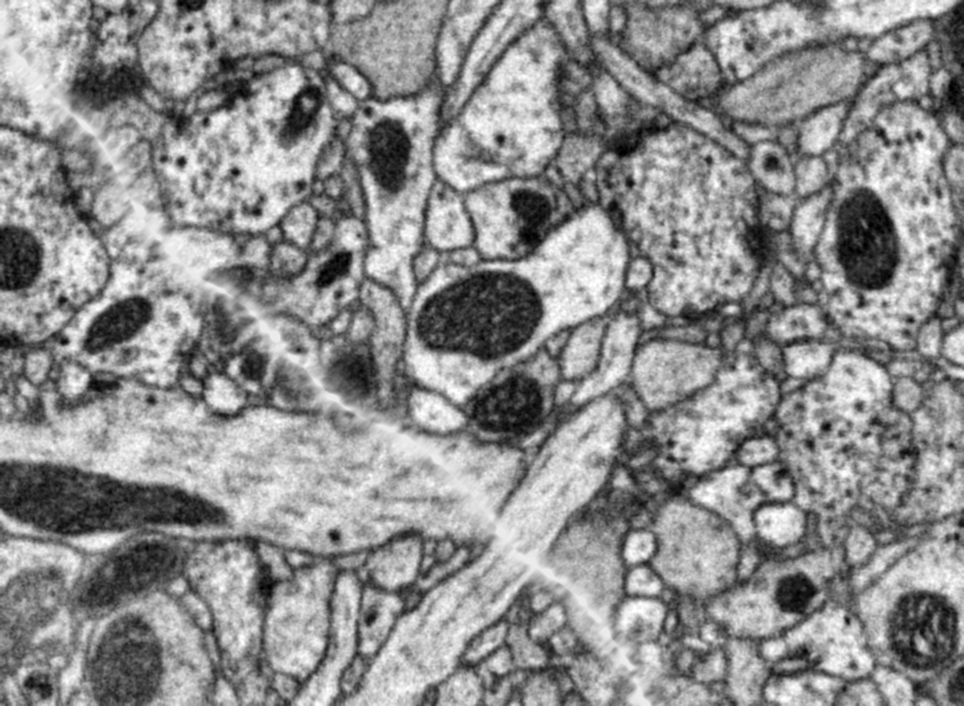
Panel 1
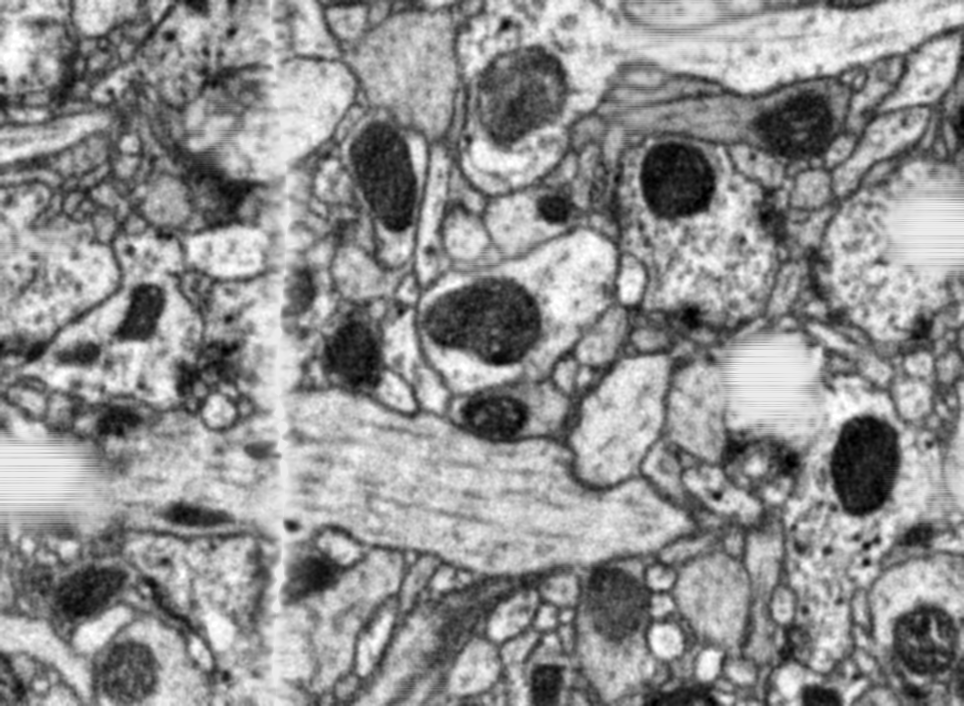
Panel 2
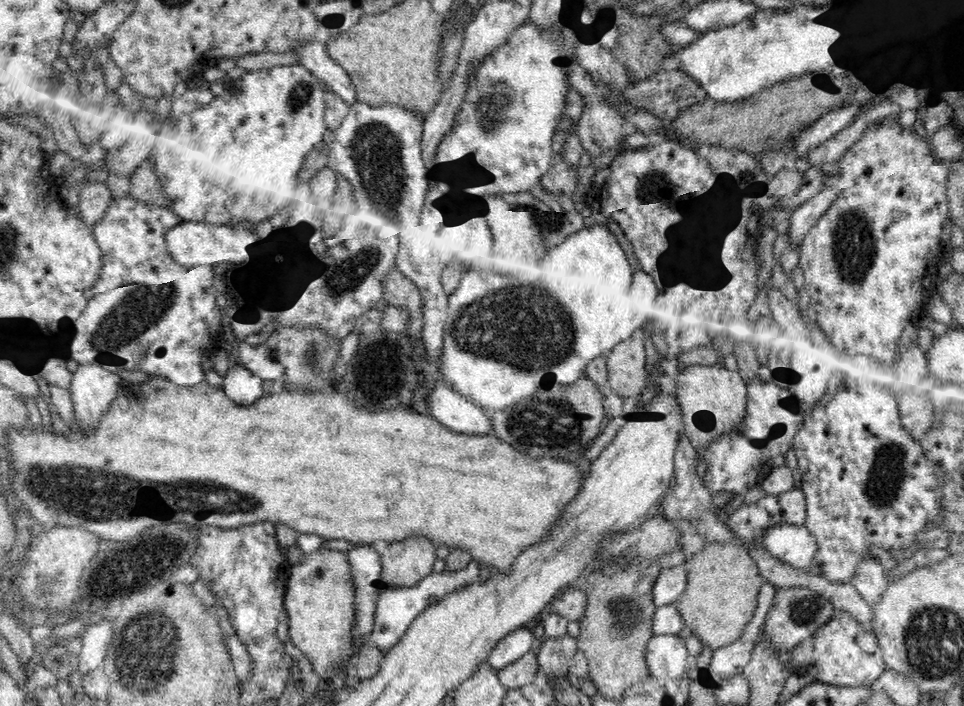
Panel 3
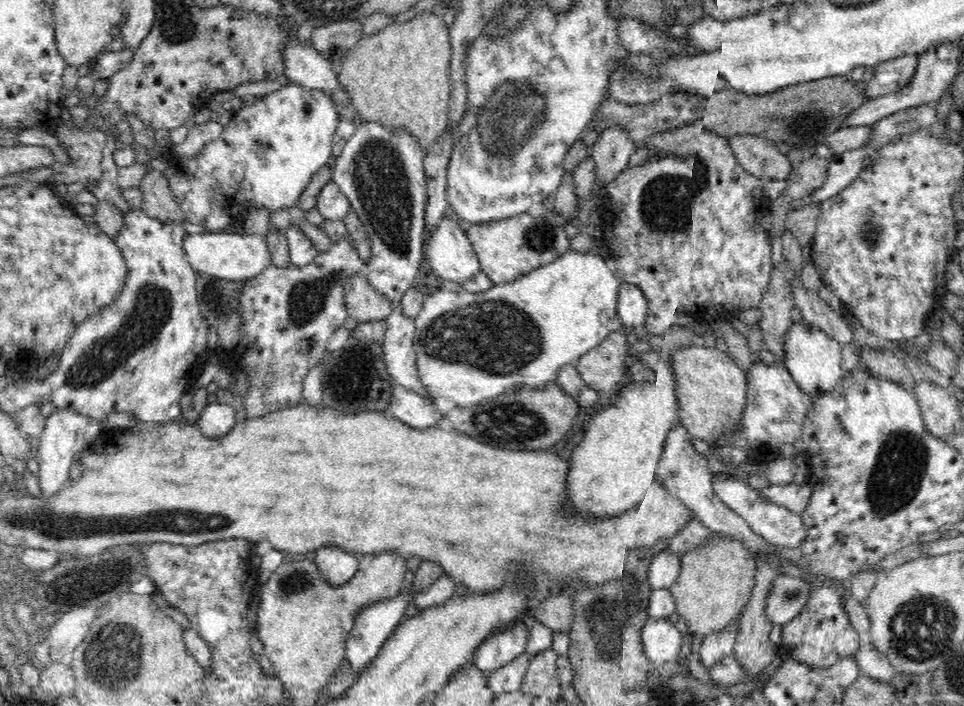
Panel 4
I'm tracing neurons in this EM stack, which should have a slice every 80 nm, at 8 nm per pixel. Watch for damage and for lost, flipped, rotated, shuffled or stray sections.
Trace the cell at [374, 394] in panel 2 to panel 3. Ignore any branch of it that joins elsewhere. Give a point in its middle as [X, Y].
[459, 414]

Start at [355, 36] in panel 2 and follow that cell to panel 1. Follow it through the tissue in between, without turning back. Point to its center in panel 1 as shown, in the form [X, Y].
[354, 3]

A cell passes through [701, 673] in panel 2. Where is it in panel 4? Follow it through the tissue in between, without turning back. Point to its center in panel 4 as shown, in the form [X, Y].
[716, 646]

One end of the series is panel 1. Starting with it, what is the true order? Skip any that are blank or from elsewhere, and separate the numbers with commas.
1, 3, 4, 2

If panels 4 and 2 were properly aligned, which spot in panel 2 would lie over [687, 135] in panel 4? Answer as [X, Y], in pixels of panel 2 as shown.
[691, 109]

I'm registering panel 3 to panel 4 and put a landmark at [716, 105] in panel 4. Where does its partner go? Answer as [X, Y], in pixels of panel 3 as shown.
[690, 120]

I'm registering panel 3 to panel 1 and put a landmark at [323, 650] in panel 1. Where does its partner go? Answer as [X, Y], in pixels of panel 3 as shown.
[344, 630]

